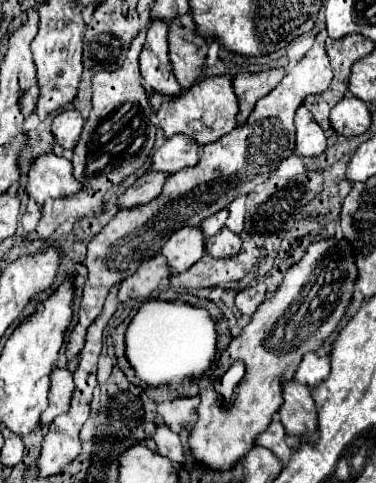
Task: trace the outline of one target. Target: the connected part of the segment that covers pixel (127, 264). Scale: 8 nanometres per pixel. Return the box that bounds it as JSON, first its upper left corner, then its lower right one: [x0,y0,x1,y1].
[66,29,332,361]

